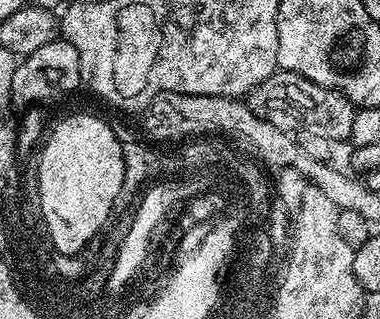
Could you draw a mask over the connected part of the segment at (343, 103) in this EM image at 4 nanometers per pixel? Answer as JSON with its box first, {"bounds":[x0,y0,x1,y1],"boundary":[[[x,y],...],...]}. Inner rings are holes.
{"bounds":[246,69,357,141],"boundary":[[[277,69],[273,75],[266,77],[266,81],[262,81],[262,85],[248,92],[246,102],[255,115],[267,116],[272,113],[268,111],[297,115],[307,130],[317,131],[318,134],[325,135],[333,141],[351,140],[357,108],[342,93],[331,91],[322,85],[314,85],[314,81],[298,73]]]}

